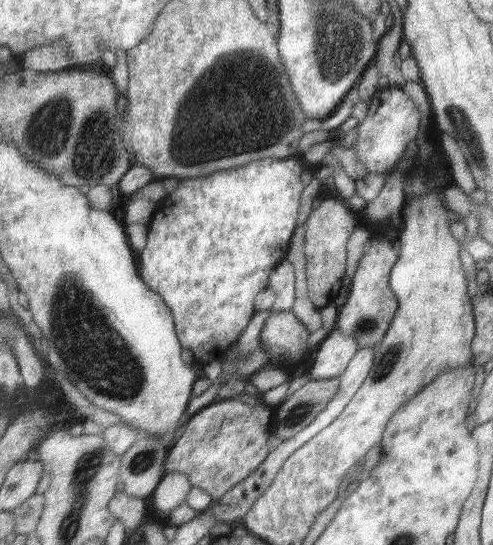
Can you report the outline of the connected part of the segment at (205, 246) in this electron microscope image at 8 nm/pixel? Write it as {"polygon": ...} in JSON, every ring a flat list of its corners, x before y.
{"polygon":[[268,157,260,161,254,161,244,167,236,167,232,169,220,169,217,173,202,178,182,178,180,187,168,195,160,202,160,209,157,211,154,222,150,225,150,242,148,248,144,252,138,252,141,261,142,278,148,281,148,284,158,290,166,301,170,301,173,313,177,318,178,334,180,340,185,345,185,349,191,359,194,359,201,364,207,365,214,363,216,360,226,361,229,358,232,346,242,333,248,329,250,321,254,319,254,315,258,313,258,296,262,290,270,287,272,272,286,260,293,240,299,227,298,221,301,220,302,199,308,183,305,178,305,163,298,159,286,158,278,159,278,157]]}

